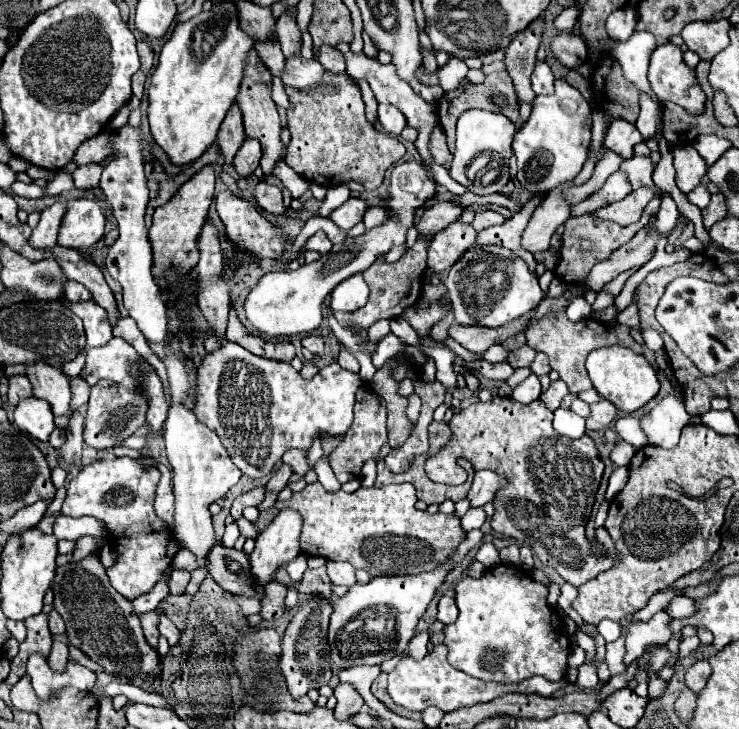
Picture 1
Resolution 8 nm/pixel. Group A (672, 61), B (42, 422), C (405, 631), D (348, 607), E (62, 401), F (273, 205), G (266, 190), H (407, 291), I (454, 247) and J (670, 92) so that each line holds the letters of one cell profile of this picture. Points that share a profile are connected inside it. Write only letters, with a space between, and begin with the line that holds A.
A J
B
C D
E
F G
H
I

